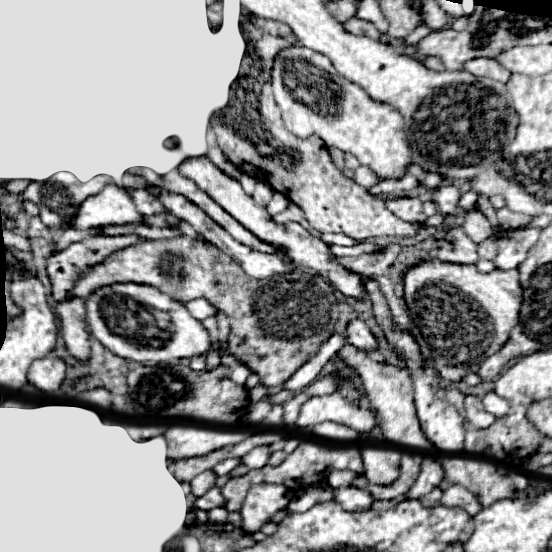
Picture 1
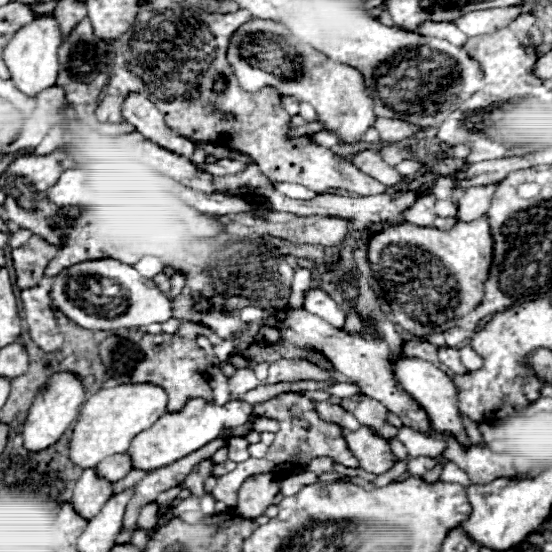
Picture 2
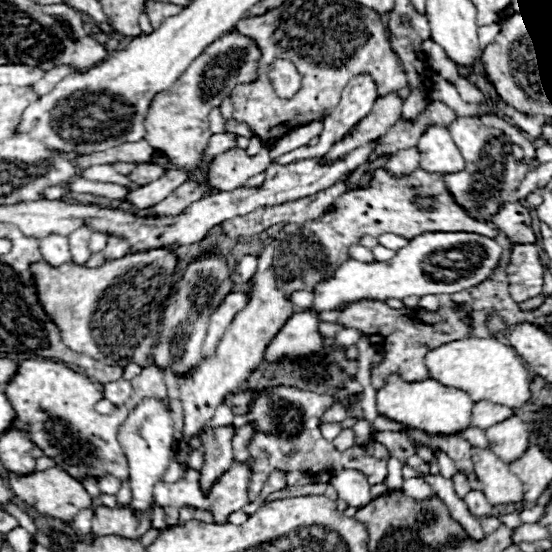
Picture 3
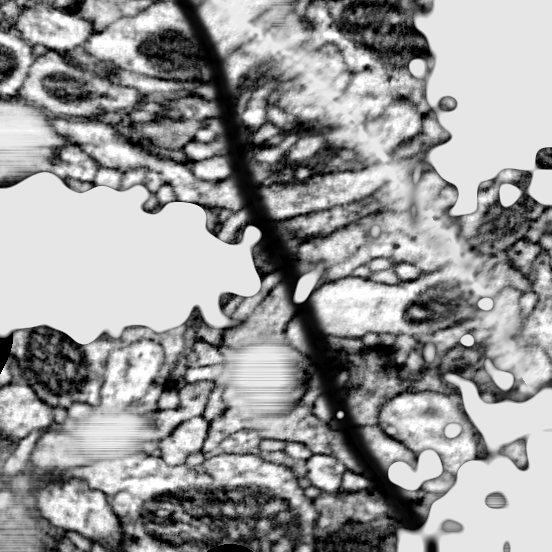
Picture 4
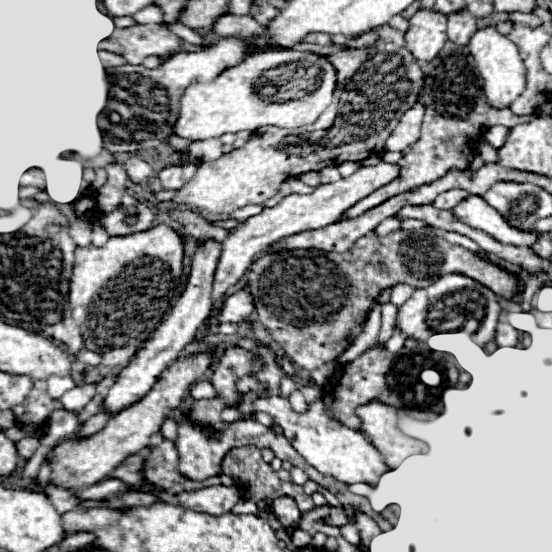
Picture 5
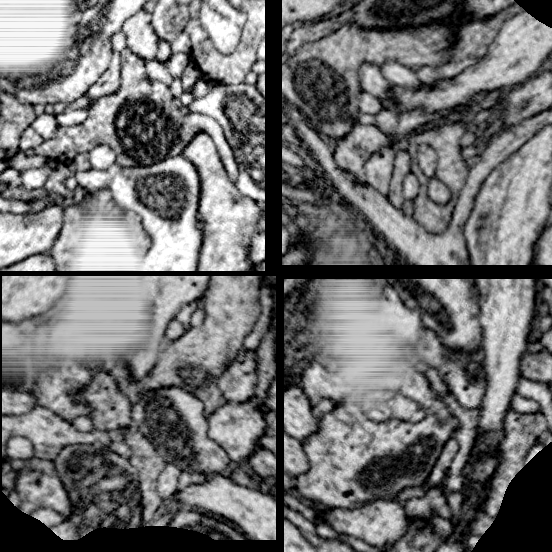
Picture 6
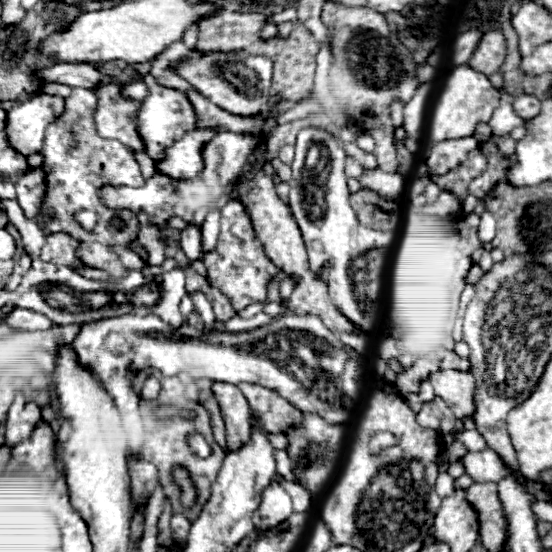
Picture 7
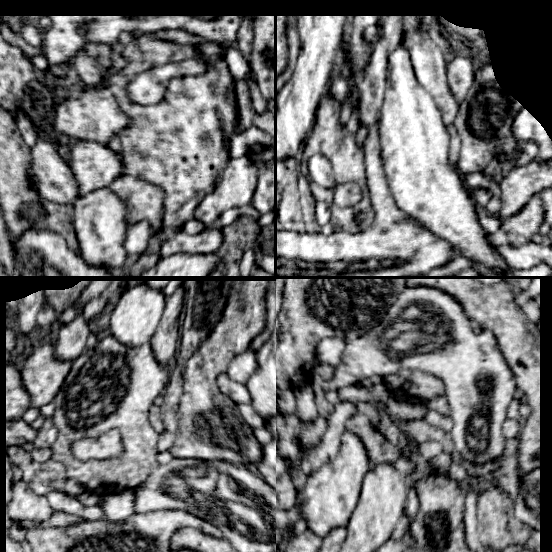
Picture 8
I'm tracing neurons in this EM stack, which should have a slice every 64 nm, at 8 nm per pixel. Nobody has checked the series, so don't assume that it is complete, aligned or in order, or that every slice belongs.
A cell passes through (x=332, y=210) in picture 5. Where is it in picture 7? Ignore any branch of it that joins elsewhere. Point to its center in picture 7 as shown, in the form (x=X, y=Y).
(x=116, y=121)

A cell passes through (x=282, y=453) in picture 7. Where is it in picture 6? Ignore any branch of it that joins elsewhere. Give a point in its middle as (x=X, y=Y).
(x=368, y=105)

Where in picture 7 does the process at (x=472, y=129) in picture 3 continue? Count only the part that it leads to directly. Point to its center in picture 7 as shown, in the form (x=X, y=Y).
(x=240, y=83)

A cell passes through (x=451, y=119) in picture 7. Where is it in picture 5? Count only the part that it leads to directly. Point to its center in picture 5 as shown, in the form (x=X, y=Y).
(x=332, y=449)

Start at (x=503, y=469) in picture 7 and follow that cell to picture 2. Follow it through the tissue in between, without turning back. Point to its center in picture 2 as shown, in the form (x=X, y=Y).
(x=435, y=394)

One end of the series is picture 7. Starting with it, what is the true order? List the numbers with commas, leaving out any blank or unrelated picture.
7, 8, 6, 4, 3, 2, 1, 5

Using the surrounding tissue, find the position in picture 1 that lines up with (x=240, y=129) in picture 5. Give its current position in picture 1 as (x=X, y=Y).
(x=344, y=150)

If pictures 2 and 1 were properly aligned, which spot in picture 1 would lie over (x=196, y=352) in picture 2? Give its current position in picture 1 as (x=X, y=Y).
(x=230, y=394)

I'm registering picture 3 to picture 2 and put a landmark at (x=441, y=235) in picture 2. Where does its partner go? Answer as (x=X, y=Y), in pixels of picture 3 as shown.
(x=99, y=267)

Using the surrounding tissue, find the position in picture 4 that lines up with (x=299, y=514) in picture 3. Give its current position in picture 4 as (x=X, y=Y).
(x=252, y=477)

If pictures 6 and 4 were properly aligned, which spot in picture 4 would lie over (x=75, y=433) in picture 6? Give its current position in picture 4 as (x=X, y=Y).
(x=542, y=299)

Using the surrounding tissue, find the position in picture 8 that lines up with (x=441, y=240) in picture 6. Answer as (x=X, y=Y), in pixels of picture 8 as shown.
(x=372, y=227)

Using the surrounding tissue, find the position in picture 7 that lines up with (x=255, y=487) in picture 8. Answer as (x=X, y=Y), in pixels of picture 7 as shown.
(x=293, y=386)

